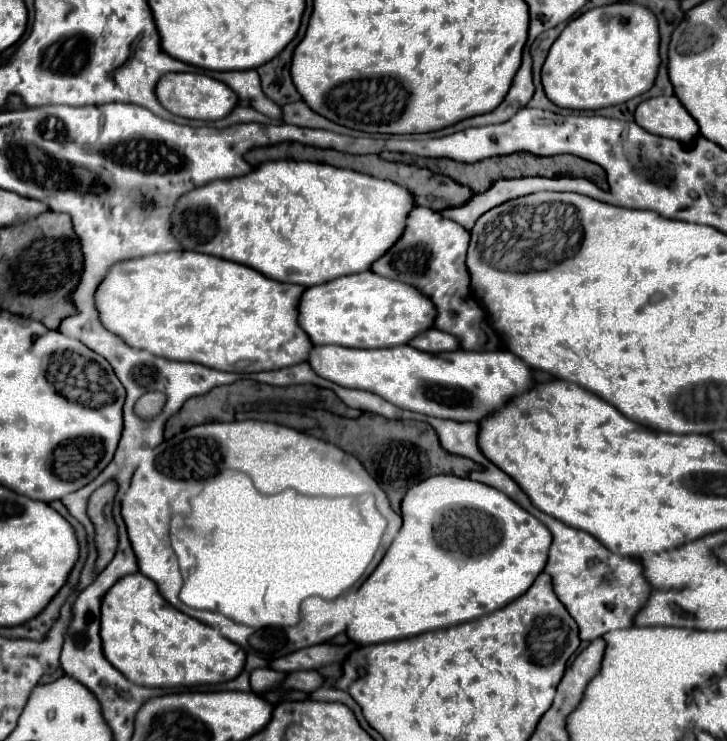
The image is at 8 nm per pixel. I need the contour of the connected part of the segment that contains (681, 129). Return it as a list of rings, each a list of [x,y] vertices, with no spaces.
[[[676,96],[648,98],[636,108],[636,124],[650,134],[688,142],[698,136],[696,120],[682,108]]]

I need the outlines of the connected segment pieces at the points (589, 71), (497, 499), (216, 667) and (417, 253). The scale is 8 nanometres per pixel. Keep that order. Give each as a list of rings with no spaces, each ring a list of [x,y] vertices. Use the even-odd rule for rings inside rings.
[[[608,4],[592,8],[568,22],[552,44],[542,66],[542,86],[548,100],[568,110],[598,110],[622,104],[652,88],[660,64],[656,16],[638,4]]]
[[[450,474],[430,476],[406,492],[402,500],[402,528],[382,562],[352,596],[354,618],[346,634],[358,646],[370,646],[456,626],[504,608],[522,596],[542,572],[550,540],[550,532],[540,520],[496,488]]]
[[[136,572],[124,576],[114,584],[106,596],[102,596],[102,614],[100,614],[100,638],[102,652],[106,660],[118,668],[130,682],[148,688],[178,688],[178,686],[198,686],[198,684],[218,684],[234,680],[246,662],[246,652],[222,636],[220,628],[202,624],[184,612],[170,606],[158,592],[156,584],[144,574]]]
[[[414,206],[406,218],[406,228],[398,242],[386,250],[370,266],[370,270],[388,280],[408,284],[424,296],[430,296],[430,302],[438,312],[432,326],[456,336],[462,350],[498,350],[502,342],[482,318],[482,308],[470,294],[470,276],[464,266],[468,240],[470,234],[460,224],[440,216],[430,208]]]

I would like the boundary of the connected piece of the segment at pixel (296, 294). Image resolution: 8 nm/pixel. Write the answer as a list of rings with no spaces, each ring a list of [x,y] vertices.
[[[174,250],[114,264],[114,268],[102,278],[98,292],[94,292],[94,306],[98,308],[104,328],[116,332],[132,348],[148,350],[166,360],[198,362],[214,370],[246,374],[294,366],[308,358],[312,342],[298,326],[298,300],[304,290],[306,288],[298,284],[270,280],[236,262],[198,252]]]

